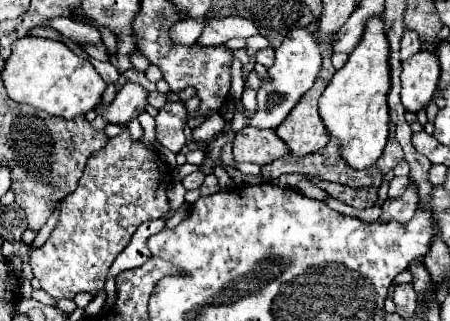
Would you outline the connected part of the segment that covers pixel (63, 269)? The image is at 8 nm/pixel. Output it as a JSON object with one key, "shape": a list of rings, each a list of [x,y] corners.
{"shape":[[[122,129],[122,133],[118,137],[112,137],[106,147],[90,155],[76,191],[60,203],[62,209],[54,231],[50,233],[48,241],[30,255],[30,267],[34,269],[34,277],[40,281],[42,289],[54,299],[74,299],[78,293],[98,295],[100,291],[104,291],[110,265],[114,263],[116,255],[130,243],[136,227],[170,211],[170,203],[166,197],[170,183],[172,177],[168,165],[152,149],[148,149],[142,139],[132,139],[128,129]]]}

